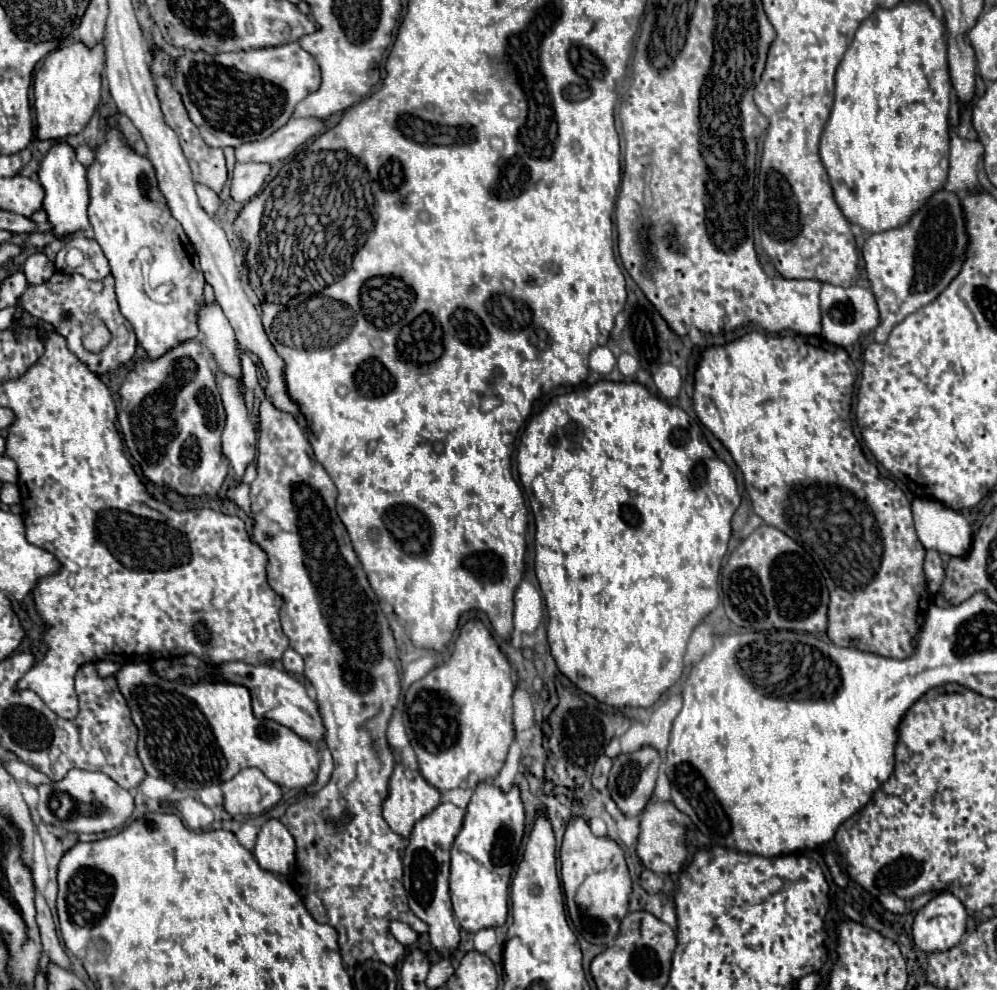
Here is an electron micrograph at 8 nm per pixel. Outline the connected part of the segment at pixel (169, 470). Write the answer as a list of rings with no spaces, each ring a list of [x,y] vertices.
[[[186,340],[158,360],[136,362],[134,370],[128,372],[124,384],[120,386],[120,398],[122,402],[118,410],[118,422],[124,434],[124,444],[128,446],[132,458],[140,464],[142,474],[152,484],[168,486],[180,496],[218,494],[230,468],[220,444],[226,414],[216,388],[216,378],[212,374],[212,364],[198,340]]]

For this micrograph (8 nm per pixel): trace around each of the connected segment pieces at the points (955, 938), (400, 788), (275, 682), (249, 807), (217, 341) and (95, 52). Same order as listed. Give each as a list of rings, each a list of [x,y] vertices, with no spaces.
[[[940,892],[918,910],[912,924],[914,944],[924,952],[946,952],[954,948],[966,930],[966,908],[950,894]]]
[[[396,764],[388,784],[388,796],[382,804],[384,820],[396,834],[408,838],[414,824],[440,804],[438,800],[440,790],[430,786],[420,772]]]
[[[228,662],[222,666],[216,666],[216,676],[236,682],[236,684],[244,684],[246,688],[250,688],[254,716],[258,716],[258,702],[260,702],[260,706],[264,710],[264,718],[270,718],[270,720],[290,728],[292,732],[296,732],[300,738],[304,738],[308,742],[324,740],[324,724],[322,724],[322,716],[318,712],[318,702],[312,700],[304,688],[304,684],[300,684],[286,670],[278,670],[268,664],[250,666],[244,662]]]
[[[244,768],[222,784],[224,808],[230,814],[262,814],[278,804],[282,788],[270,782],[258,768]]]
[[[202,302],[198,308],[198,328],[204,336],[202,344],[210,350],[214,362],[216,362],[216,376],[226,374],[238,380],[240,392],[246,392],[246,386],[242,382],[242,350],[238,346],[236,334],[226,320],[222,308],[218,302],[208,304]]]
[[[72,42],[70,46],[50,52],[34,78],[34,110],[36,110],[36,136],[40,140],[60,140],[68,134],[78,134],[90,122],[98,102],[104,70],[104,42],[86,46]]]

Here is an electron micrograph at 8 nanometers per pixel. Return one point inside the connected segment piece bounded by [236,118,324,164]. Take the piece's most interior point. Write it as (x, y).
(281, 144)

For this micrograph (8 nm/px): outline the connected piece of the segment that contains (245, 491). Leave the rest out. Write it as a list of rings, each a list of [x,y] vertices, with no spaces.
[[[254,464],[248,468],[248,476],[242,480],[242,484],[238,484],[238,486],[234,486],[234,488],[230,488],[228,490],[228,498],[232,500],[232,502],[236,502],[248,516],[252,516],[252,512],[250,512],[250,482],[254,480]]]

